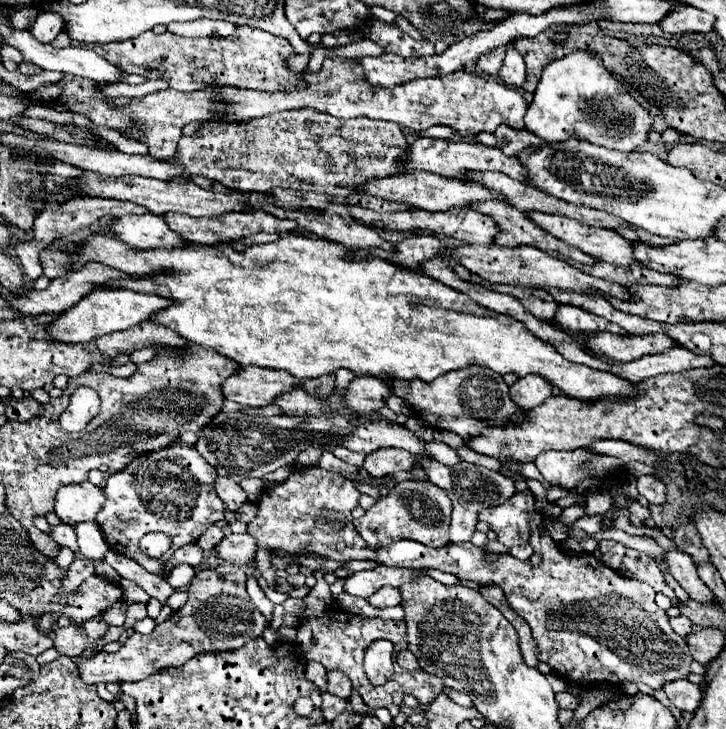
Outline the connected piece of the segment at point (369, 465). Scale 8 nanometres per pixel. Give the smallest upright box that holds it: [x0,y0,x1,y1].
[363,448,411,476]

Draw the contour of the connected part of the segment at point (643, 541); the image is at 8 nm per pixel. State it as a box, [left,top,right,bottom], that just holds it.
[590,528,664,558]

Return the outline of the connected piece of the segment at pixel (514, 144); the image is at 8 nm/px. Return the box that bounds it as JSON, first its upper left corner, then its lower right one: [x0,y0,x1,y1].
[495,124,545,156]

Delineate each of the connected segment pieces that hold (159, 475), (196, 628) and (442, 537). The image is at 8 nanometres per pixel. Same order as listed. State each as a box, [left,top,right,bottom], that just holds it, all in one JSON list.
[[95,444,225,574],[79,564,267,684],[353,480,451,548]]

